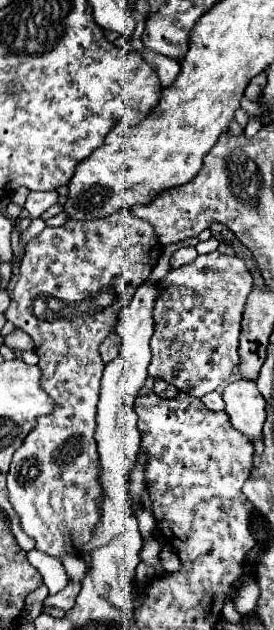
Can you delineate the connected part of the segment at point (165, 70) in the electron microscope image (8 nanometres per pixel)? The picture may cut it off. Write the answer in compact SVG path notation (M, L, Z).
M145 48L145 52L141 52L141 56L151 68L155 68L163 86L169 86L177 78L177 72L179 72L179 62L177 60L173 60L169 56L155 54L155 52L149 52L149 48Z

